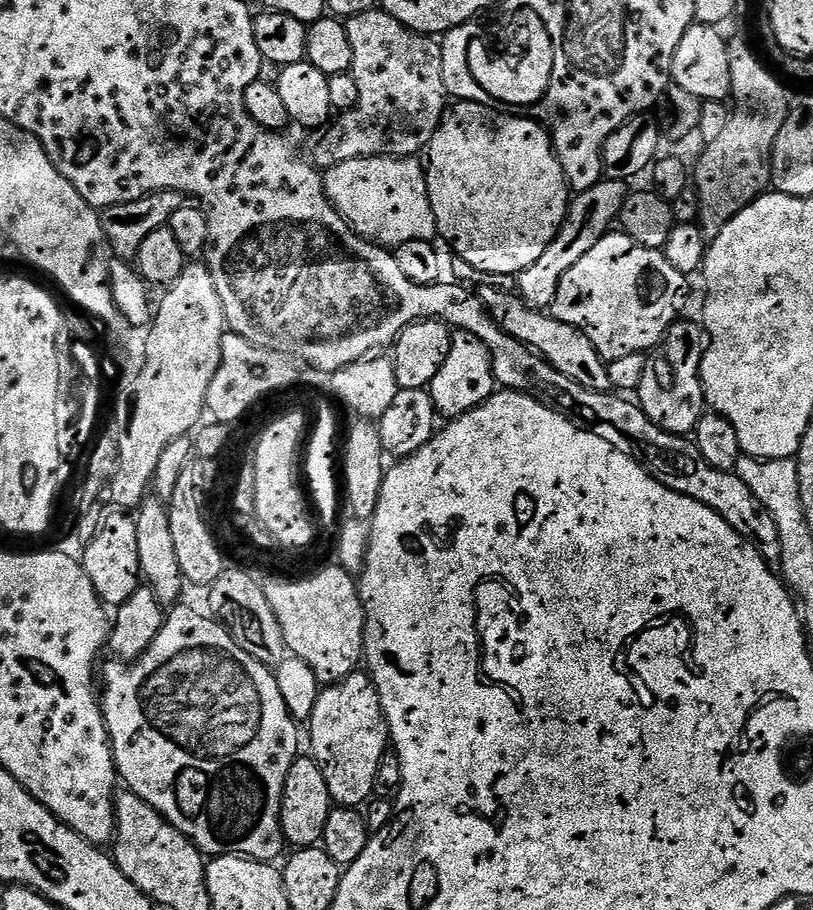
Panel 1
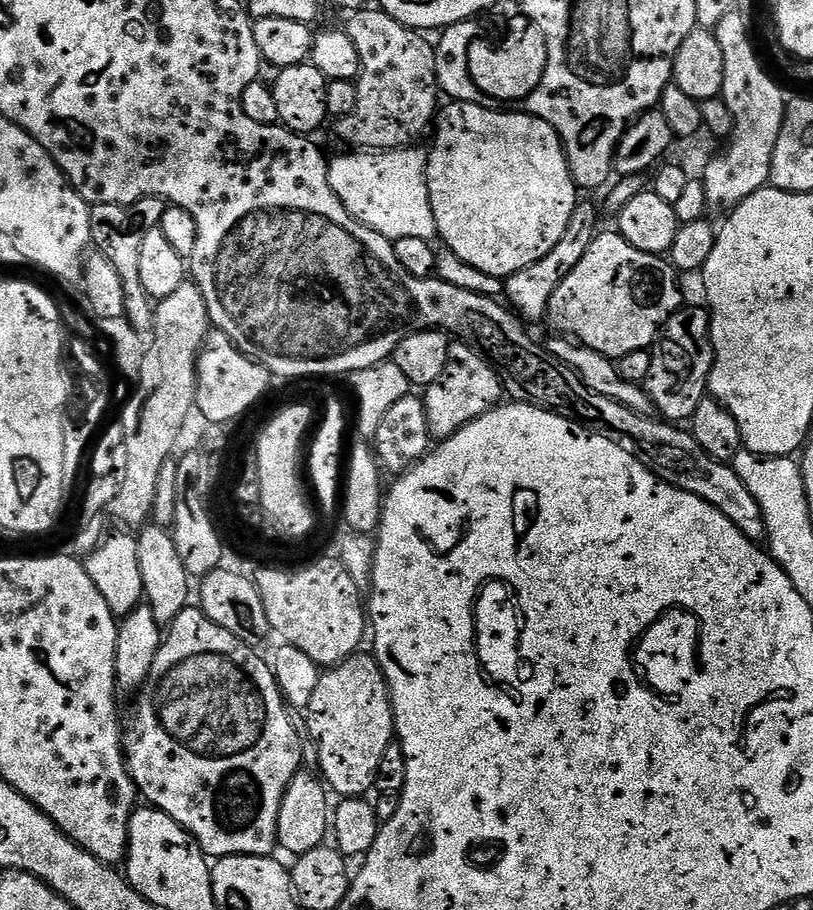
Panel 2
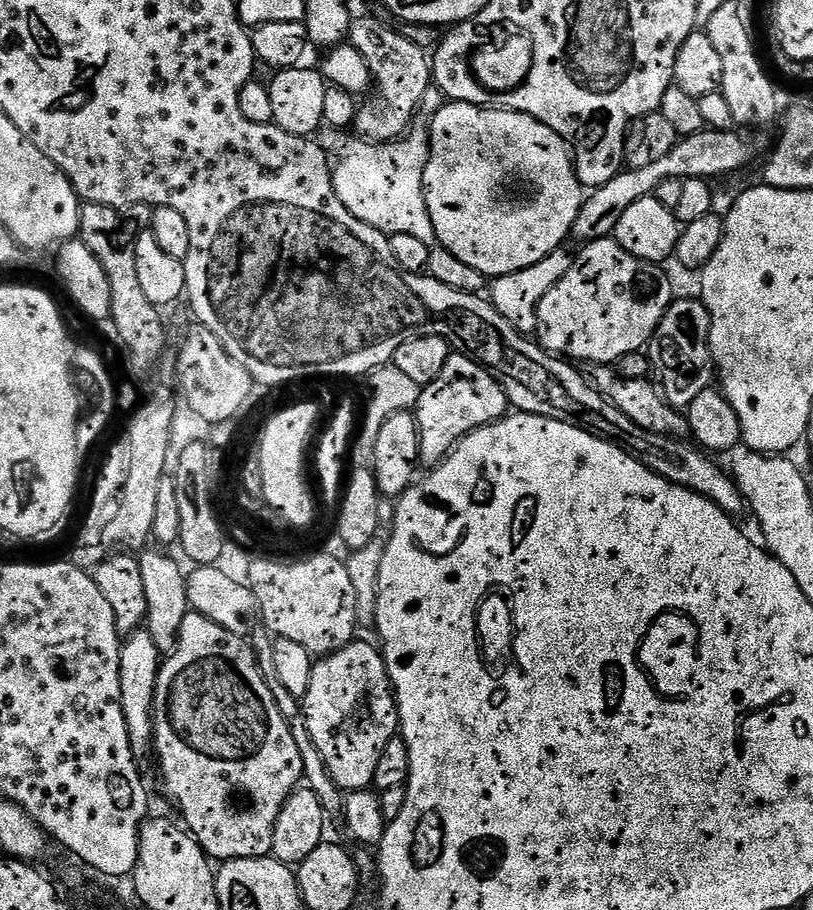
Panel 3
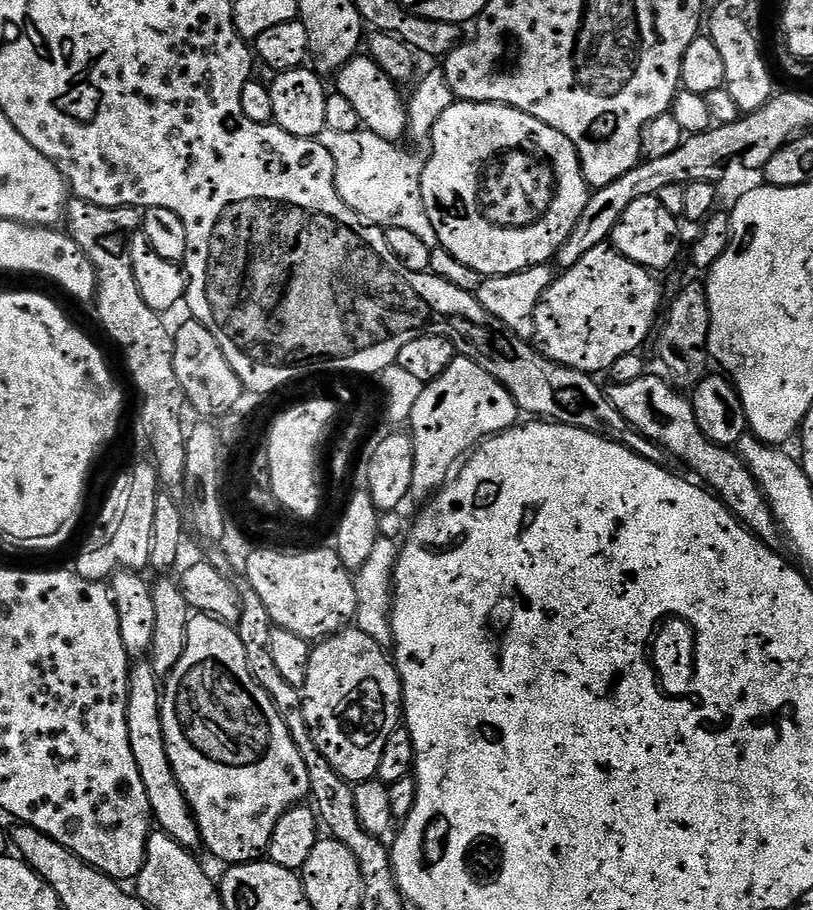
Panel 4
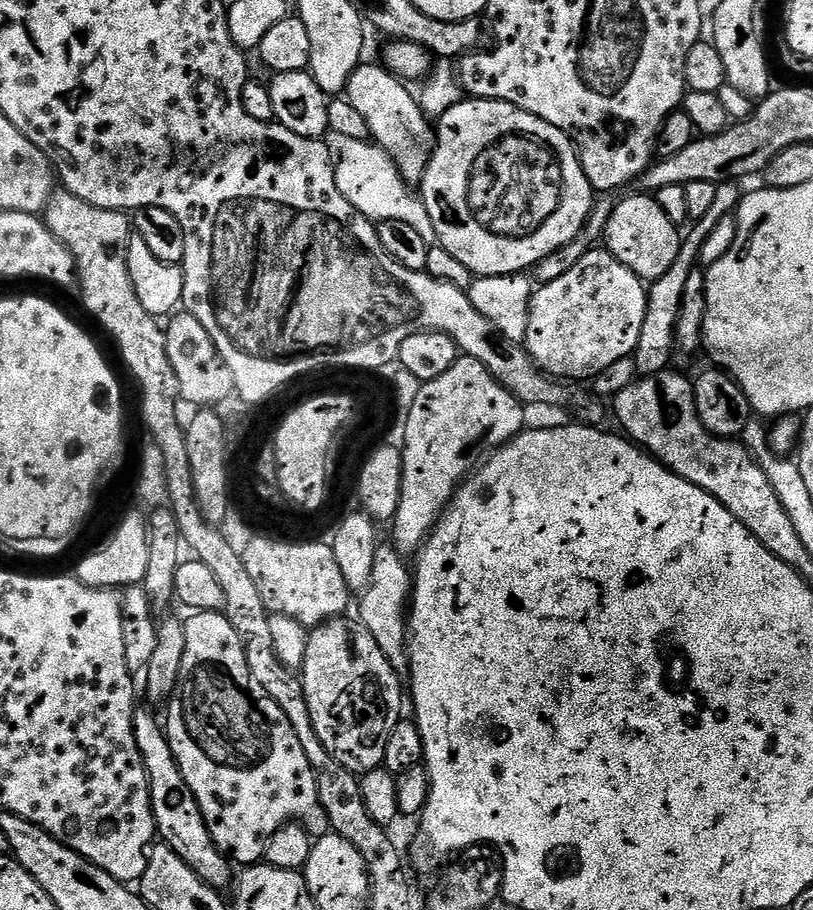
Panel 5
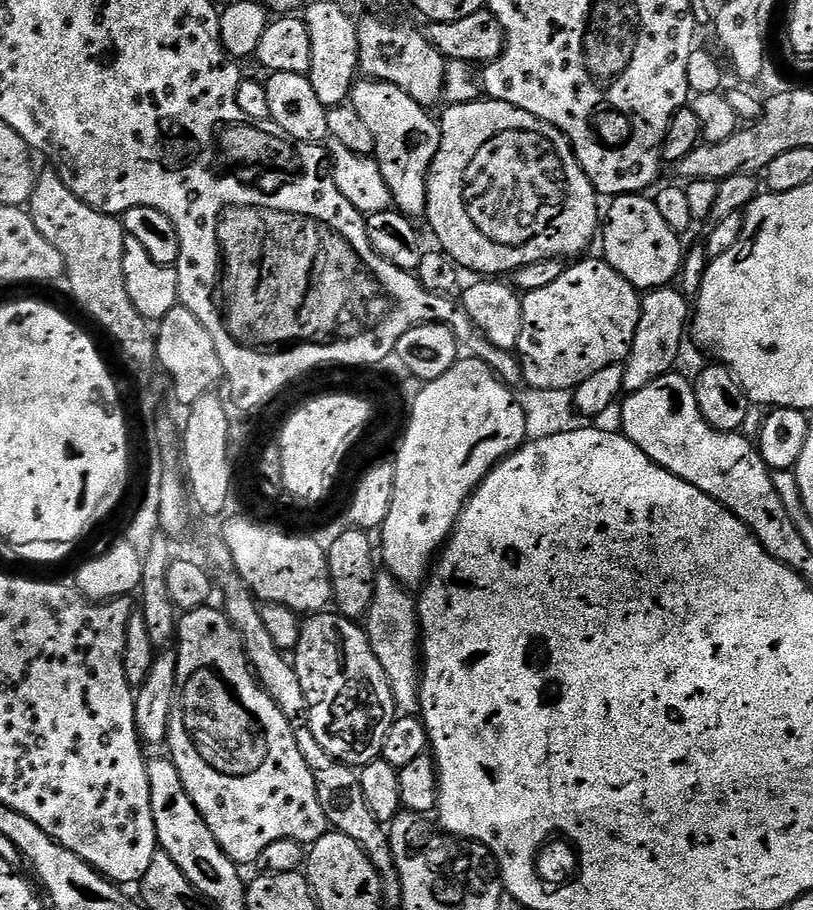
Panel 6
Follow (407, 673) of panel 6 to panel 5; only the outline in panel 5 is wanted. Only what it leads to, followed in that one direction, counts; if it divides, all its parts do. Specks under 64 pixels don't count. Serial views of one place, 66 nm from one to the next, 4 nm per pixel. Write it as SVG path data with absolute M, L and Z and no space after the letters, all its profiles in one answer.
M390 544L379 545L375 552L369 587L359 597L358 620L370 631L374 642L388 660L398 662L407 653L407 612L411 599L412 576L402 562L403 557Z

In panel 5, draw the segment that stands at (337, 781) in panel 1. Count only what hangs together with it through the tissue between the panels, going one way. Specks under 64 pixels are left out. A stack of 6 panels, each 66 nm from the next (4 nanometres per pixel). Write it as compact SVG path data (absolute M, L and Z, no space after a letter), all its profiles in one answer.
M333 618L309 631L302 683L322 746L346 770L363 774L383 765L386 738L402 719L406 692L400 689L393 661L382 654L370 631L348 619Z

